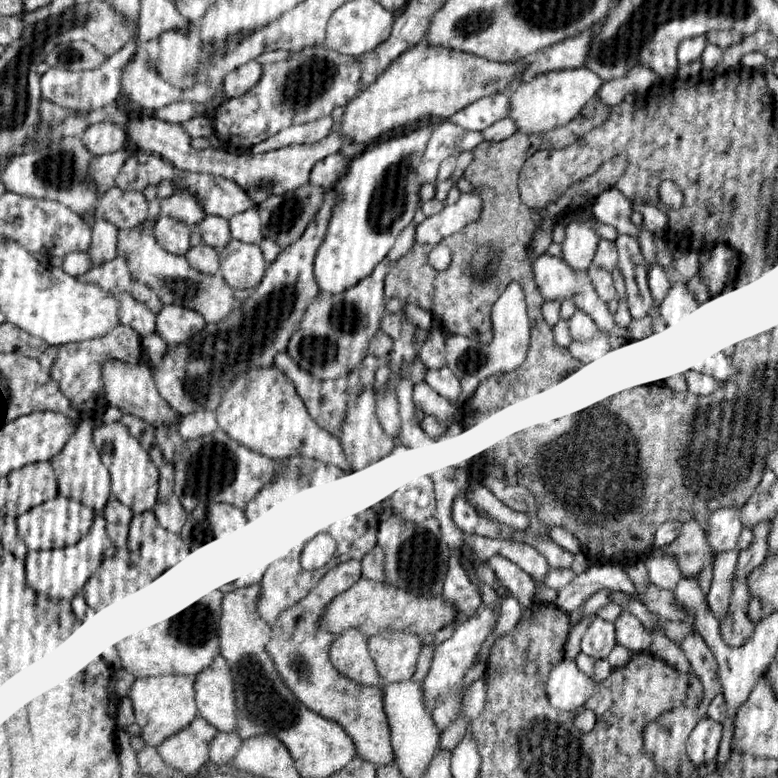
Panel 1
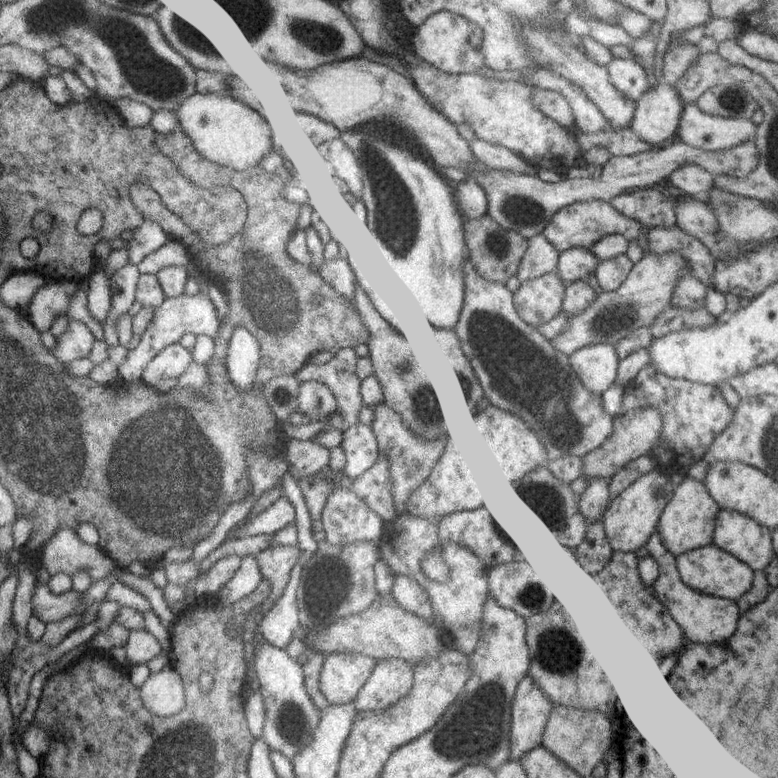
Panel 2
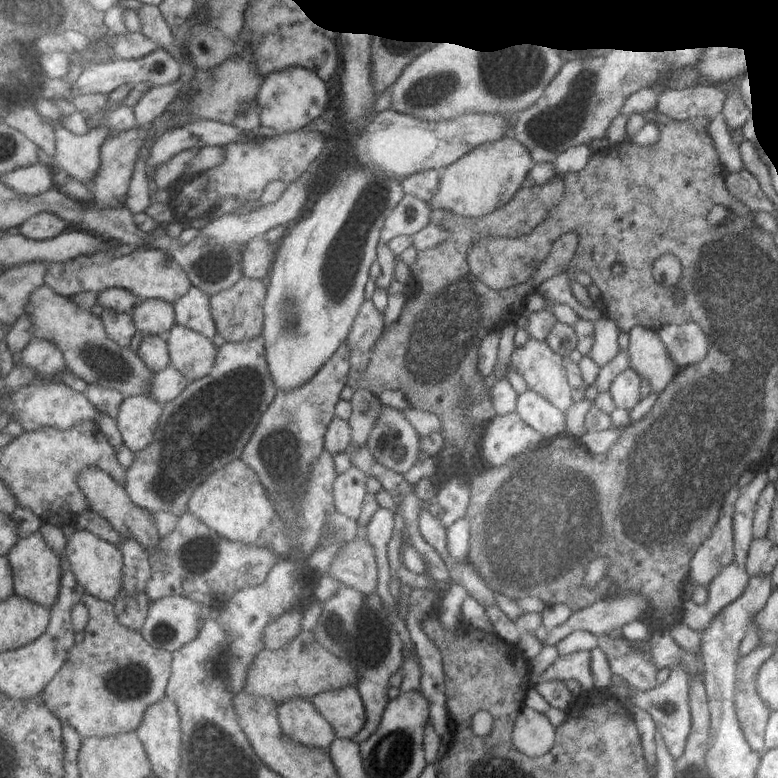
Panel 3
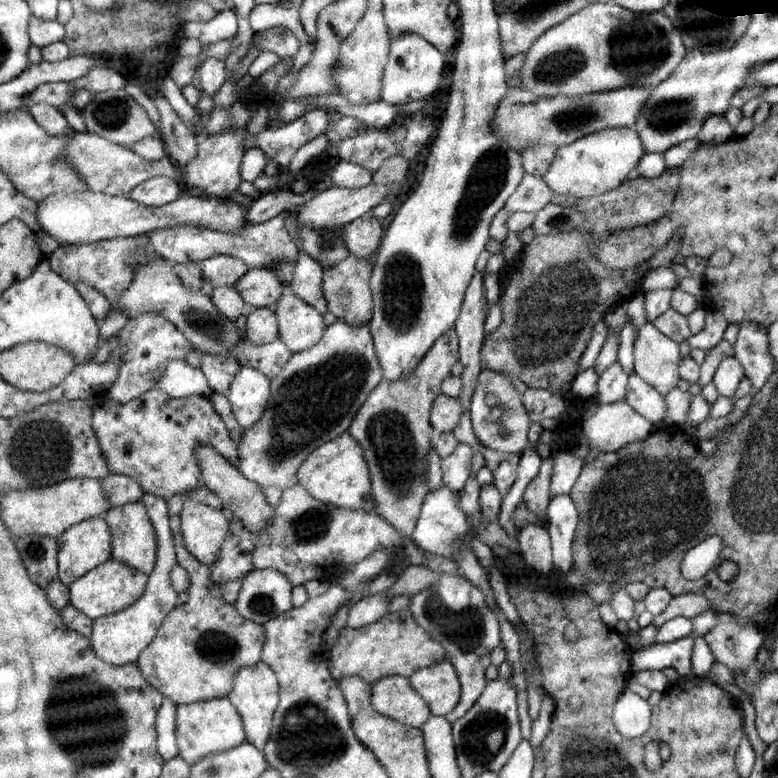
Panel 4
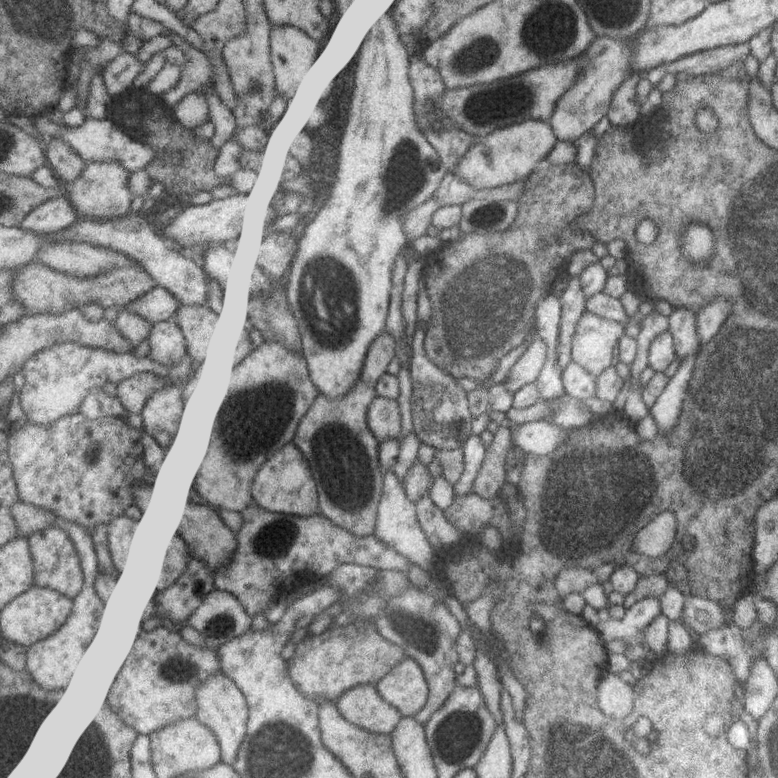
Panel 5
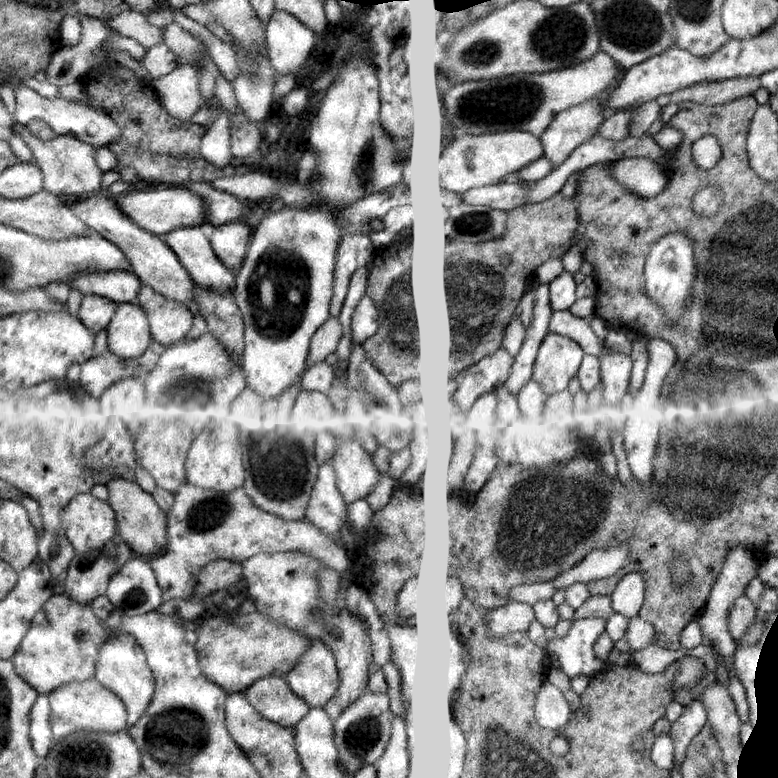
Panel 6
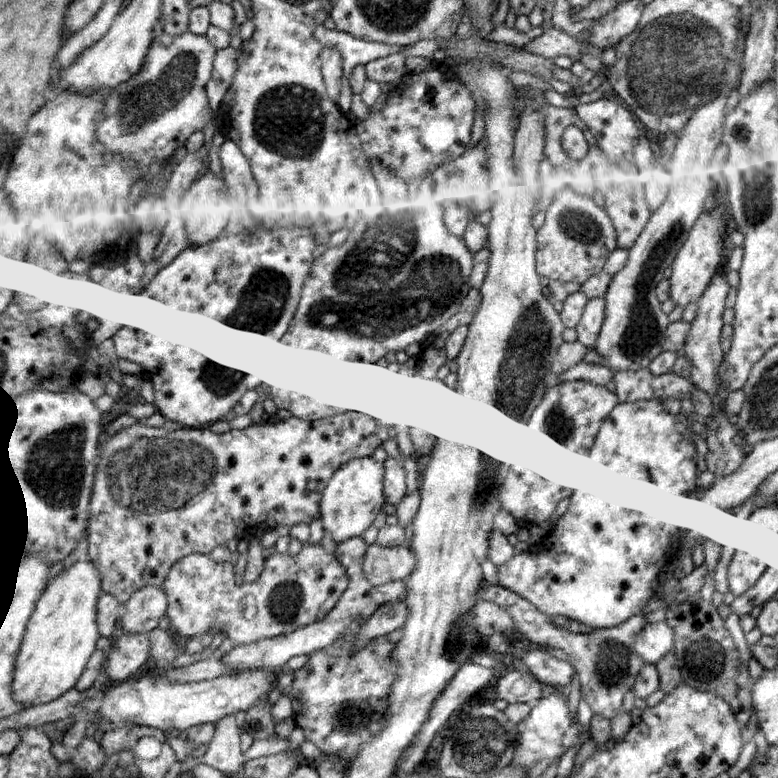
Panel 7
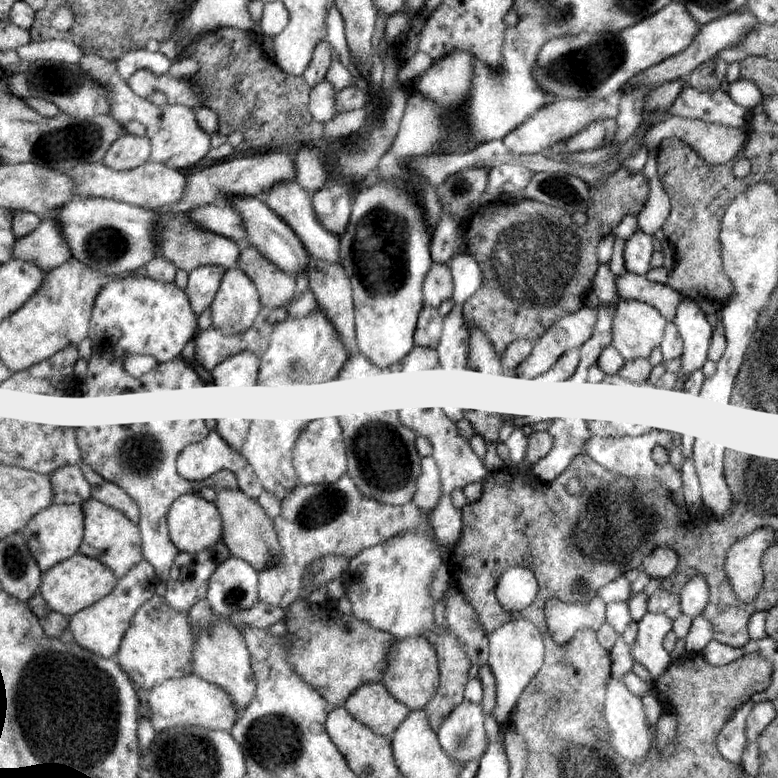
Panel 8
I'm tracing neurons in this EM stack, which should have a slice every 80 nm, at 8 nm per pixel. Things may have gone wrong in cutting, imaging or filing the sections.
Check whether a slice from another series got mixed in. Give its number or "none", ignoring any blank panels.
7

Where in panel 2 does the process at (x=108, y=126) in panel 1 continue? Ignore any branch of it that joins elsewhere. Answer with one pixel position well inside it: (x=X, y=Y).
(x=691, y=180)

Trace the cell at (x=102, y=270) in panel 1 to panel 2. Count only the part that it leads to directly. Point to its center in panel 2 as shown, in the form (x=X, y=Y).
(x=673, y=320)

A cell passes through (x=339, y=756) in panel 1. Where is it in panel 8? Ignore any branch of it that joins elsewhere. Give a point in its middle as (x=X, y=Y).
(x=283, y=734)

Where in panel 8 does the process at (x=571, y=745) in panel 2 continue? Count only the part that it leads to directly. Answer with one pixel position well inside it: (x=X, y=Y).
(x=191, y=701)

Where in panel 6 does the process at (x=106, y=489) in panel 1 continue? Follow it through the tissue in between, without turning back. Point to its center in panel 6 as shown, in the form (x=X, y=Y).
(x=9, y=535)

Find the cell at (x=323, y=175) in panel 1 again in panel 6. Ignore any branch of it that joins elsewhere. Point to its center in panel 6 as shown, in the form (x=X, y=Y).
(x=231, y=241)

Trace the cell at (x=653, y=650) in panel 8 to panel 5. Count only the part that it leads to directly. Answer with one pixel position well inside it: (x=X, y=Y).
(x=637, y=617)

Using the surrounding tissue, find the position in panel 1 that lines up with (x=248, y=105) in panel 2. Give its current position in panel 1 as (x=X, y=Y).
(x=524, y=78)

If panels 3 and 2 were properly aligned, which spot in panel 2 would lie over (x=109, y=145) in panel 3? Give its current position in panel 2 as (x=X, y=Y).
(x=632, y=96)

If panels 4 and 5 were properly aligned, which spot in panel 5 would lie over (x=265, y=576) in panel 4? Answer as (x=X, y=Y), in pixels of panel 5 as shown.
(x=224, y=596)

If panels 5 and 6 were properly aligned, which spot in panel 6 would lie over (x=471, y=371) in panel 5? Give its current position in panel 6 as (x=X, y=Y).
(x=408, y=372)

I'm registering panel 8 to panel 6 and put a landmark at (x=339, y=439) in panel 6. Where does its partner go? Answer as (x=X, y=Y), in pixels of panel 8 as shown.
(x=437, y=436)

